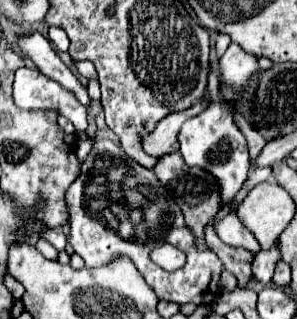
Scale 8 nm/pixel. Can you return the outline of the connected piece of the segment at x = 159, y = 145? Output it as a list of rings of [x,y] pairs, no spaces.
[[[201,100],[199,104],[193,104],[191,108],[187,108],[187,112],[171,112],[171,116],[165,116],[163,120],[159,120],[155,130],[143,138],[143,150],[157,158],[179,150],[177,136],[179,136],[183,122],[187,122],[191,116],[197,116],[199,112],[203,112],[203,108],[207,108],[207,104],[209,104],[207,100]]]

